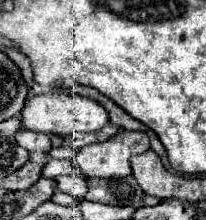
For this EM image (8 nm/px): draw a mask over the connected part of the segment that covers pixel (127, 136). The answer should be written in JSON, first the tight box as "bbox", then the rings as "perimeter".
{"bbox":[76,129,150,177],"perimeter":[[[120,129],[108,141],[86,145],[76,155],[76,165],[86,177],[128,177],[132,175],[130,157],[150,149],[144,131]]]}

